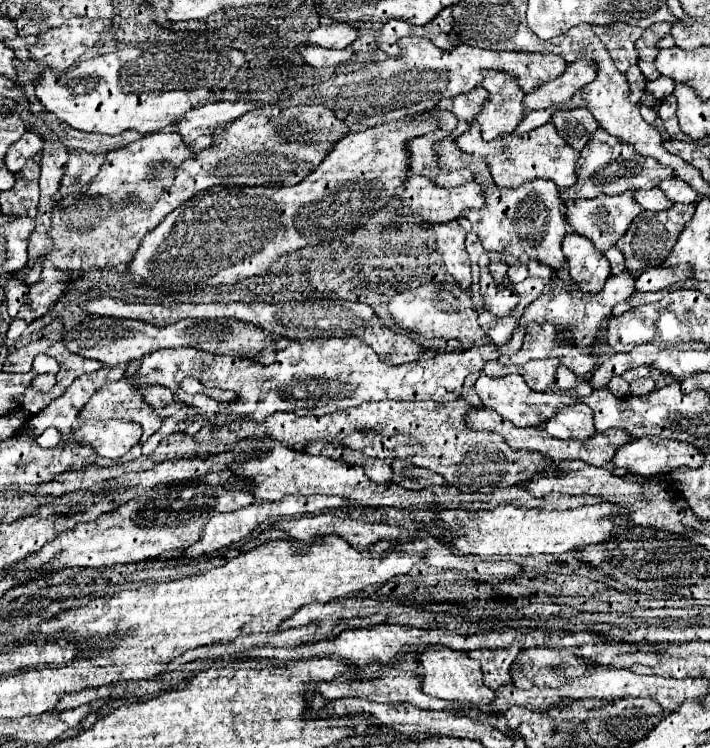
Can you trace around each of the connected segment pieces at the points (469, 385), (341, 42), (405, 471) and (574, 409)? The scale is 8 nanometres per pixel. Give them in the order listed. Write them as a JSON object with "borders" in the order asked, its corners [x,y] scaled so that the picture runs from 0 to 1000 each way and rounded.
{"borders":[[[[662,500],[659,505],[656,505],[656,511],[654,511],[654,521],[651,521],[651,532],[656,535],[656,537],[662,537],[665,543],[676,543],[676,532],[673,532],[673,527],[668,524],[668,513],[670,513],[670,508],[673,508],[673,500]]],[[[465,32],[465,35],[448,35],[445,40],[437,43],[437,56],[451,64],[465,64],[465,67],[482,67],[493,61],[504,51],[504,43],[493,32]]],[[[555,615],[552,618],[552,647],[577,652],[577,655],[592,655],[600,650],[611,650],[611,647],[628,647],[628,642],[620,634],[611,634],[600,626],[583,623],[577,615]]],[[[811,537],[803,543],[786,545],[786,551],[769,564],[769,578],[780,586],[811,586],[823,588],[834,583],[837,575],[835,551],[828,540]]]]}

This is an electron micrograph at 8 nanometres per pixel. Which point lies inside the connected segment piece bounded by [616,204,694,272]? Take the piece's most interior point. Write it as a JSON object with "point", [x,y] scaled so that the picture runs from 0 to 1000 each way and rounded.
{"point":[917,314]}

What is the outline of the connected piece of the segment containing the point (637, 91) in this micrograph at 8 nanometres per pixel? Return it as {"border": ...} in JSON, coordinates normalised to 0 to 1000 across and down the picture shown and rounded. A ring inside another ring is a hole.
{"border":[[[887,88],[885,96],[882,96],[882,107],[885,107],[885,115],[887,115],[887,134],[893,139],[901,139],[904,128],[910,126],[910,104],[904,102],[901,91],[899,88]]]}

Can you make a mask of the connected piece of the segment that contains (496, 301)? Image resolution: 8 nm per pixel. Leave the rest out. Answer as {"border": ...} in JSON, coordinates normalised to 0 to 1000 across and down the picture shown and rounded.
{"border":[[[676,366],[676,396],[679,396],[682,412],[701,425],[715,422],[730,409],[730,394],[714,385],[708,389],[699,388],[690,366]]]}

